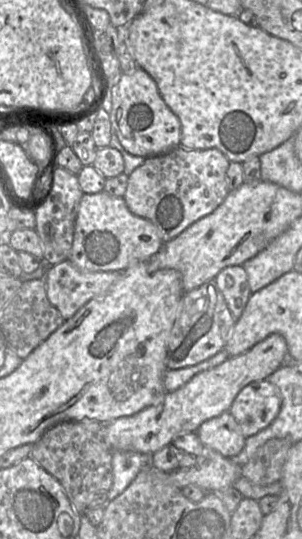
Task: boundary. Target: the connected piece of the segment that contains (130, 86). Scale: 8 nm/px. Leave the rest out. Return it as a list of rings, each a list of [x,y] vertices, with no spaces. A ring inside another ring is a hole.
[[[141,68],[132,73],[122,73],[118,83],[111,88],[109,116],[112,133],[133,155],[150,157],[180,146],[180,120],[164,102],[154,79]]]

